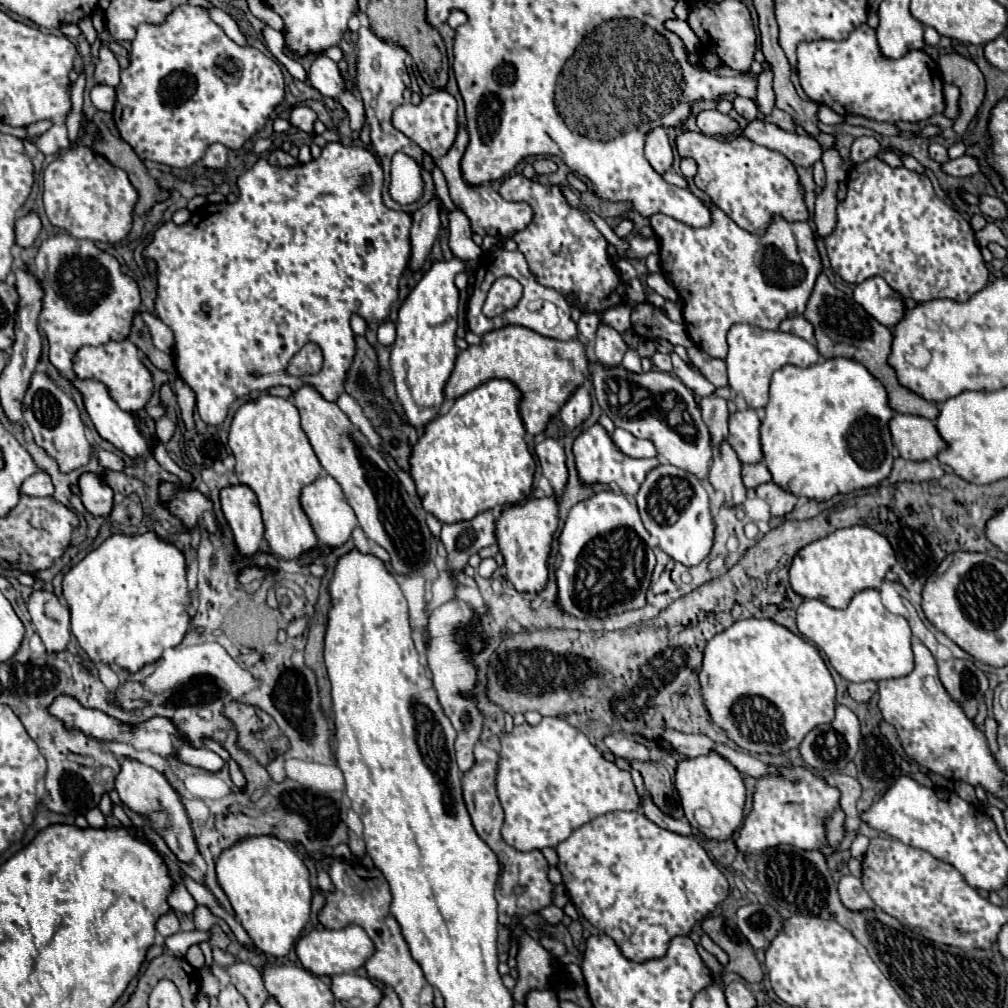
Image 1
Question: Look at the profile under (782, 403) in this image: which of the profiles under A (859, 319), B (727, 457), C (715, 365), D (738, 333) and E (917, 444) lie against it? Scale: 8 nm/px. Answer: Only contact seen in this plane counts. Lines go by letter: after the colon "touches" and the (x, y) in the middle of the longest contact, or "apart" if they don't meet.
A: touches (870, 373)
B: apart
C: apart
D: touches (780, 368)
E: touches (890, 434)

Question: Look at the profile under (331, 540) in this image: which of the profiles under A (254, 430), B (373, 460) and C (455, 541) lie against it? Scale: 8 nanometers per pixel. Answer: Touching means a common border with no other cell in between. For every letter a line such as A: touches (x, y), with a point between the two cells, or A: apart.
A: touches (303, 509)
B: touches (343, 494)
C: apart

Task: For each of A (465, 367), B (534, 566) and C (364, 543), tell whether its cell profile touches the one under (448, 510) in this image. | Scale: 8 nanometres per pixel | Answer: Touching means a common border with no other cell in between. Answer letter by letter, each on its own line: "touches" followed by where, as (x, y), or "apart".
A: touches (505, 380)
B: touches (516, 503)
C: apart

